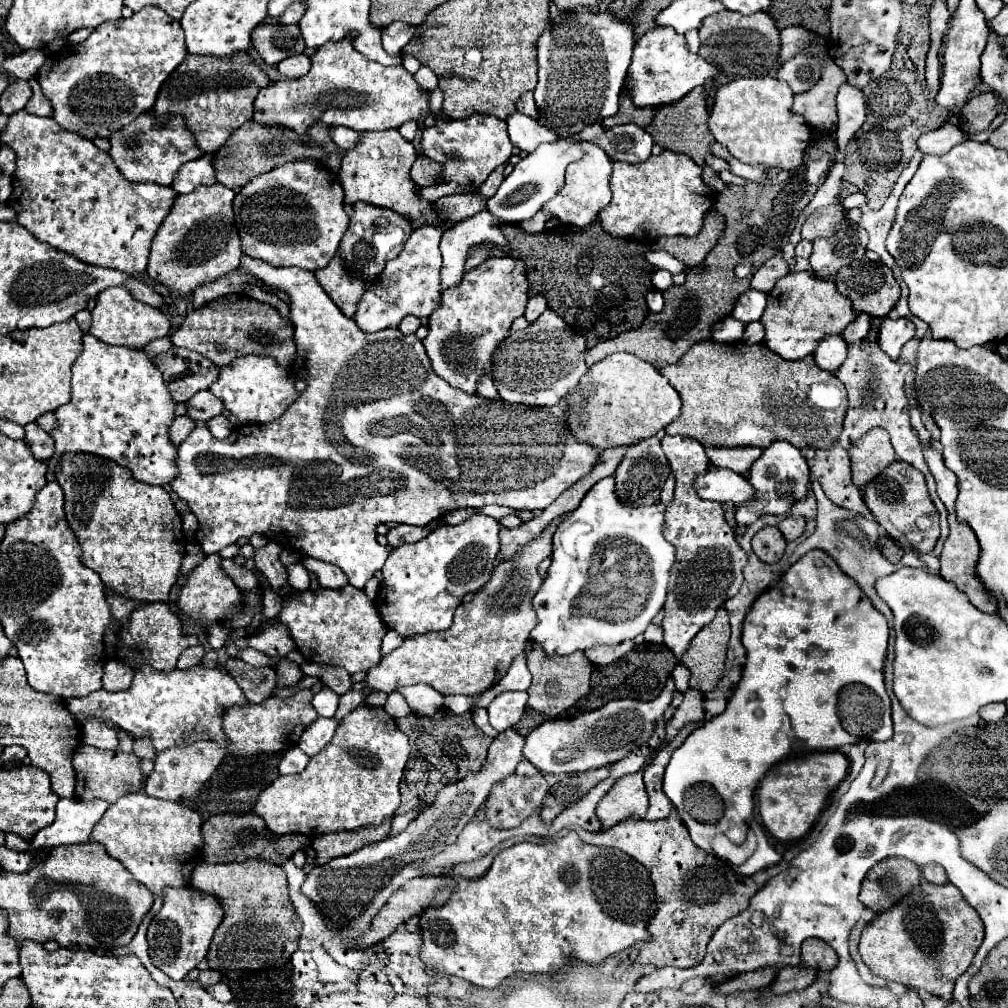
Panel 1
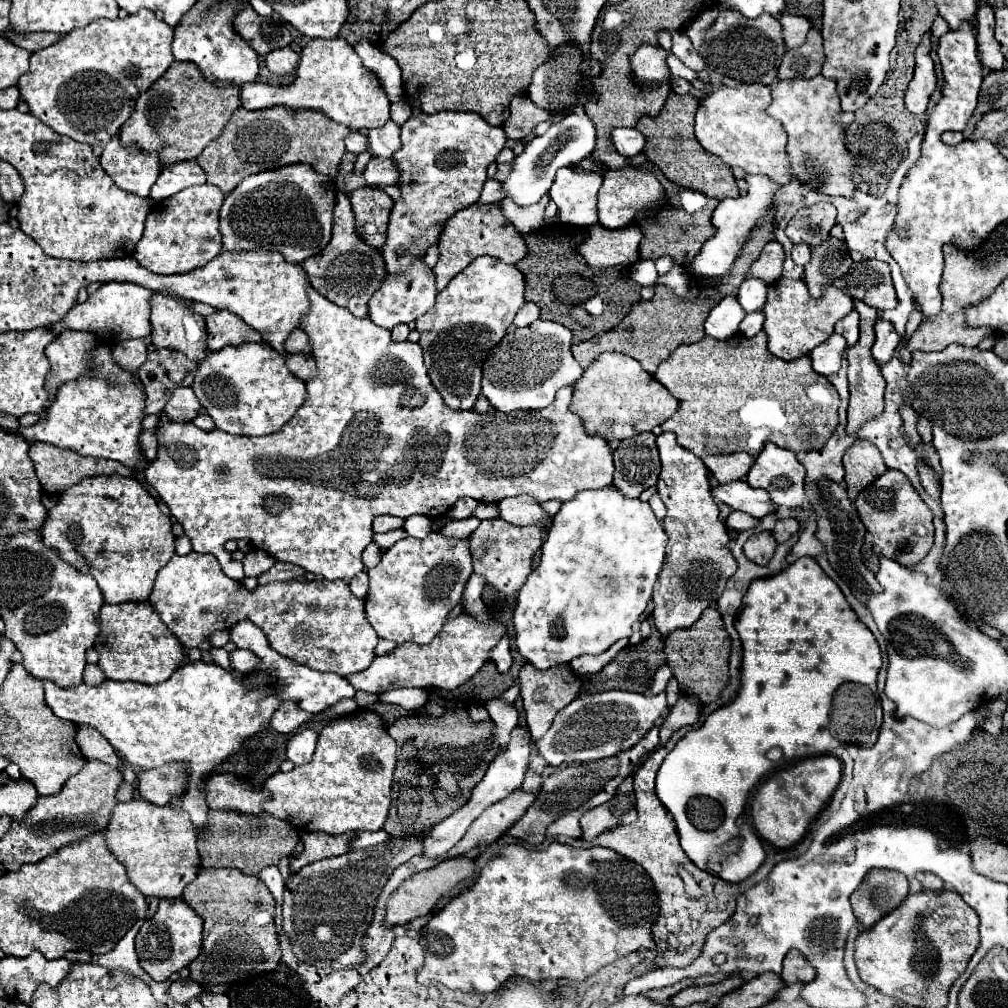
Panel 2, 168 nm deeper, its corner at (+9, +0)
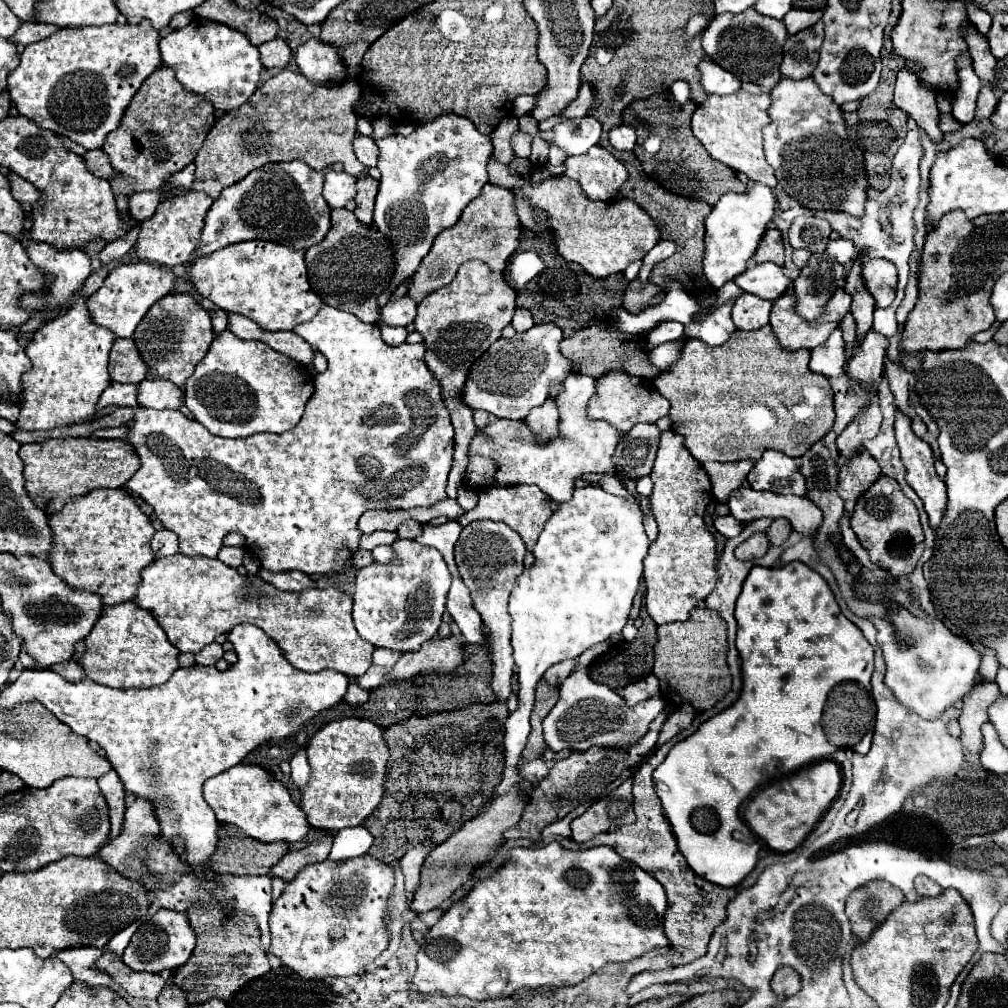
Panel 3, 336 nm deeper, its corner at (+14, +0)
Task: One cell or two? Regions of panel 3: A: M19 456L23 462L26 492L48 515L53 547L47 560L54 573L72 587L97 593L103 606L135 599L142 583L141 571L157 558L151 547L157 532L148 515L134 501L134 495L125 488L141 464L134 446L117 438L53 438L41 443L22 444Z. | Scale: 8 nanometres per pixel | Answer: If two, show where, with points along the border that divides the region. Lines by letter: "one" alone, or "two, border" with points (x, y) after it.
A: two, border (124, 488), (92, 488), (83, 494), (70, 498), (59, 509), (48, 515)

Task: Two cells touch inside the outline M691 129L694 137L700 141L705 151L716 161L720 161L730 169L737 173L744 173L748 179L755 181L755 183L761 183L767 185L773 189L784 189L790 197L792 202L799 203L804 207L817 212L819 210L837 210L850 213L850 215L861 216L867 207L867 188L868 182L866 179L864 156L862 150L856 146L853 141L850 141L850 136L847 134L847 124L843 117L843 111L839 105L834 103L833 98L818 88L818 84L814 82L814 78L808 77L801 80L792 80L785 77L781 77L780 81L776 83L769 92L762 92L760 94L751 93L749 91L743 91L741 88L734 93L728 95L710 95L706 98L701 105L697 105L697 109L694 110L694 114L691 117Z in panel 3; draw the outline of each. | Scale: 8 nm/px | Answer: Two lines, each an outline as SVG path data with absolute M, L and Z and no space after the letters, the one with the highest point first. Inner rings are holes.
M812 76L801 80L792 80L781 77L780 81L776 83L776 86L769 91L769 96L771 102L767 113L770 118L770 123L767 123L763 128L763 150L765 159L768 160L768 164L770 164L772 169L774 169L774 176L776 176L778 181L779 189L781 190L782 187L782 189L792 197L792 199L795 199L792 202L799 203L814 212L819 210L837 210L850 213L850 215L861 216L867 207L868 198L866 191L867 188L869 188L864 167L864 156L862 154L862 150L860 150L853 141L850 141L850 136L846 131L847 124L840 106L834 103L833 98L830 97L830 95L825 95L825 93L818 88L818 84L814 82L814 78Z
M741 88L728 95L710 95L694 110L691 129L712 159L720 161L737 173L744 173L755 183L776 190L778 181L763 150L763 128L770 123L767 113L770 102L769 92L755 94Z

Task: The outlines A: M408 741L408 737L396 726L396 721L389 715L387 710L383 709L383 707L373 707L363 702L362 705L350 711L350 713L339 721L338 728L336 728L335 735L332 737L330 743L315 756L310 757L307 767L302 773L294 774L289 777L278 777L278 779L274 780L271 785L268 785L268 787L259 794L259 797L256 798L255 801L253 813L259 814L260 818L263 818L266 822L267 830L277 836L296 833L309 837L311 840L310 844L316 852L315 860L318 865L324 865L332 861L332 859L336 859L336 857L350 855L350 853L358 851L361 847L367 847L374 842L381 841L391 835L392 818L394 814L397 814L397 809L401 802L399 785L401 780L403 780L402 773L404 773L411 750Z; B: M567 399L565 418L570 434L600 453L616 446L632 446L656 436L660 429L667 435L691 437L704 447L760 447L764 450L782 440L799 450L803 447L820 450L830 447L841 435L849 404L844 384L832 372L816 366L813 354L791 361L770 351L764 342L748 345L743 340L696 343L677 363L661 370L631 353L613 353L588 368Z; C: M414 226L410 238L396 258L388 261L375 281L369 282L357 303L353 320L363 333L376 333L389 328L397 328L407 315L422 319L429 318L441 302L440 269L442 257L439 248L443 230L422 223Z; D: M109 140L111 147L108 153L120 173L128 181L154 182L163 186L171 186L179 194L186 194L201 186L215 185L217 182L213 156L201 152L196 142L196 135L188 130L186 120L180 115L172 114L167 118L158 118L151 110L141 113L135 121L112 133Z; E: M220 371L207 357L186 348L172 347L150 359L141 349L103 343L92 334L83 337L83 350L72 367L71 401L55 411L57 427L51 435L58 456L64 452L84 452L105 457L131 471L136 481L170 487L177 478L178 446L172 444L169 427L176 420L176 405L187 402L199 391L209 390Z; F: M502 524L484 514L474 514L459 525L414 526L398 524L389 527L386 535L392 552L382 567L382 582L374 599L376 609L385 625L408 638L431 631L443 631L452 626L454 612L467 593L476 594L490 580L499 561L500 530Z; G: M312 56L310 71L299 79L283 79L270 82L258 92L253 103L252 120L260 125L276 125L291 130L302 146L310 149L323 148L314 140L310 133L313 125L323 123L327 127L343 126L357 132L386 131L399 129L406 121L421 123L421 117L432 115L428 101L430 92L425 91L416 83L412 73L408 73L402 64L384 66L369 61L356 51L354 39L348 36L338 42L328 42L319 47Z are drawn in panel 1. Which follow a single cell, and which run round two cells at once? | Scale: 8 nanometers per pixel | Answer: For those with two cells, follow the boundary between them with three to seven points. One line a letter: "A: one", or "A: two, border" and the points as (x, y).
A: two, border (392, 817), (387, 817), (378, 824), (364, 825), (349, 830), (323, 832), (311, 840)
B: two, border (660, 370), (659, 372), (669, 382), (680, 400), (680, 413), (663, 428)
C: one
D: two, border (204, 154), (186, 162), (175, 173), (171, 185)
E: two, border (153, 359), (152, 361), (161, 373), (176, 404)
F: two, border (433, 528), (415, 542), (401, 544), (393, 550)
G: one

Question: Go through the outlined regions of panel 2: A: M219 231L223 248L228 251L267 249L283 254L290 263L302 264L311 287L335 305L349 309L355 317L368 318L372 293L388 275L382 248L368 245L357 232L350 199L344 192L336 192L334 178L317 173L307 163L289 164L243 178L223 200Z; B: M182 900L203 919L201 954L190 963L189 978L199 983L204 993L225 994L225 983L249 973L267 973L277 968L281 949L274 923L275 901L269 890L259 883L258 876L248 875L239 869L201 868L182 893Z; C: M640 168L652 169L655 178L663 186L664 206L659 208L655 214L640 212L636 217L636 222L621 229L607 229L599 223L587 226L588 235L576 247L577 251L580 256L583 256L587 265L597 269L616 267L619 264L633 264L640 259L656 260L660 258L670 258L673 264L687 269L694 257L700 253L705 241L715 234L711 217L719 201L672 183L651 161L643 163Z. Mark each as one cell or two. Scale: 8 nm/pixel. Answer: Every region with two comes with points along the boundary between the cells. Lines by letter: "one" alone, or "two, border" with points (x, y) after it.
A: two, border (338, 192), (332, 208), (329, 240), (321, 250), (301, 263)
B: one
C: two, border (636, 222), (635, 224), (643, 236), (637, 249), (640, 258)

